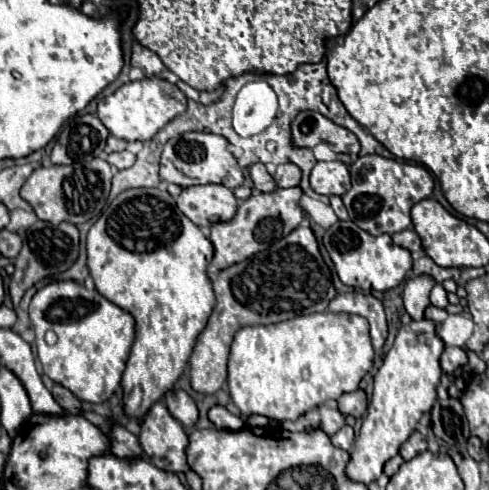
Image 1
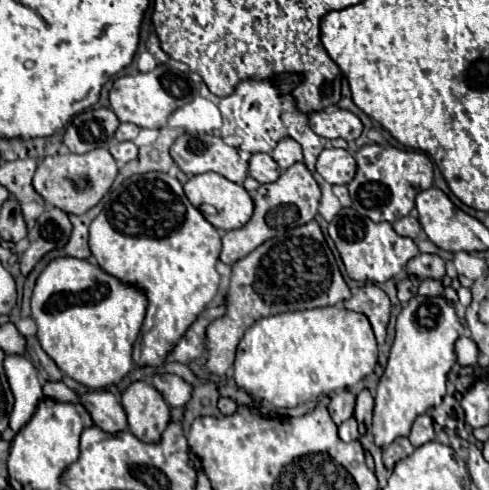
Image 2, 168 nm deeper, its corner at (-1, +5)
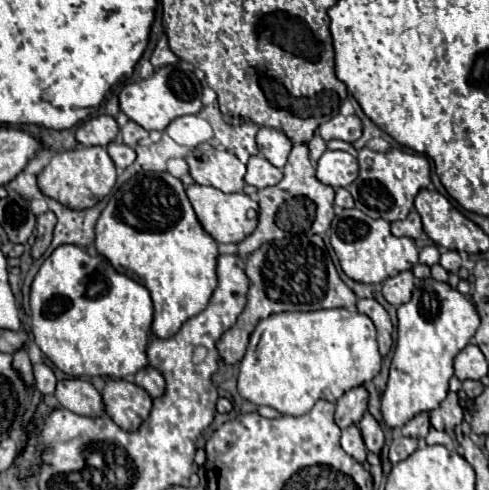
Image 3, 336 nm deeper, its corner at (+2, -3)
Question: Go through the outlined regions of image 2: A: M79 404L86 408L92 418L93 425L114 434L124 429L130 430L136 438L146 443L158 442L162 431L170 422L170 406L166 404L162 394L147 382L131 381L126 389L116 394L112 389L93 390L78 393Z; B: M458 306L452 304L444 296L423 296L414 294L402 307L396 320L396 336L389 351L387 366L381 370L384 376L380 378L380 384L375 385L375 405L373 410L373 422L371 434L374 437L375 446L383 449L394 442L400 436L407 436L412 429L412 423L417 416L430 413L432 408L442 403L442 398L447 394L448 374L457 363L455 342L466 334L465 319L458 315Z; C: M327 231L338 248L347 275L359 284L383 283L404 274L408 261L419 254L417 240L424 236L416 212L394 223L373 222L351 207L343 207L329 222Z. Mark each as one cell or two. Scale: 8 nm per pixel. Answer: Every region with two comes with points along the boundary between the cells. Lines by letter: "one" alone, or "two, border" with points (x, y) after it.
A: two, border (118, 395), (119, 404), (126, 417), (127, 428)
B: one
C: two, border (393, 223), (392, 227), (398, 233), (411, 237), (416, 241)

